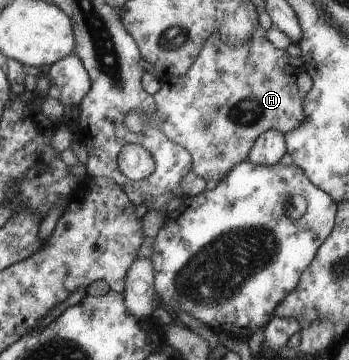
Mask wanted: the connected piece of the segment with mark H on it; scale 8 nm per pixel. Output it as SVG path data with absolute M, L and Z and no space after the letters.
M218 33L212 34L188 72L176 83L164 84L164 90L153 96L158 104L153 122L173 143L191 153L194 172L204 182L220 182L236 165L247 160L258 138L267 130L276 129L286 136L306 120L302 112L305 96L300 96L299 88L296 88L296 69L290 66L284 49L275 48L263 34L250 37L241 45L229 45Z

